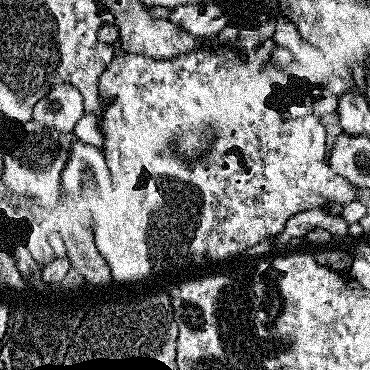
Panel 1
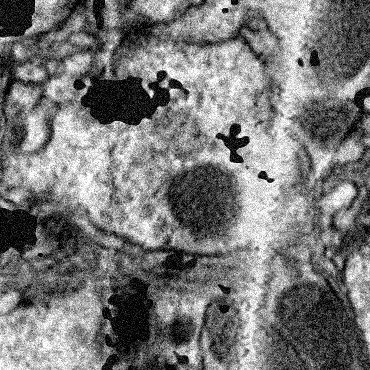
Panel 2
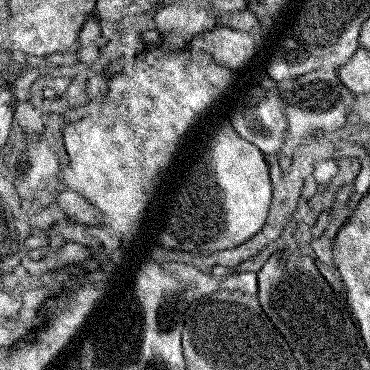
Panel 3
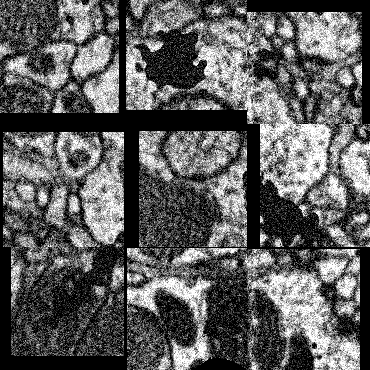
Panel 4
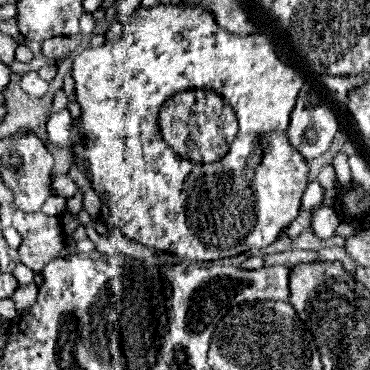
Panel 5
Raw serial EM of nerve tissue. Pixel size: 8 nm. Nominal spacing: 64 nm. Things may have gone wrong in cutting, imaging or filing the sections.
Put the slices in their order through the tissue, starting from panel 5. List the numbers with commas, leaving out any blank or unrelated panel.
5, 4, 3, 1, 2

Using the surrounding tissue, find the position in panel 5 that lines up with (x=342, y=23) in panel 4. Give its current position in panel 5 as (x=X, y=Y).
(x=32, y=1)

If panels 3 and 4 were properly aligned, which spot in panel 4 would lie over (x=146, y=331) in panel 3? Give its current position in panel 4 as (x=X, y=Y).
(x=207, y=345)

